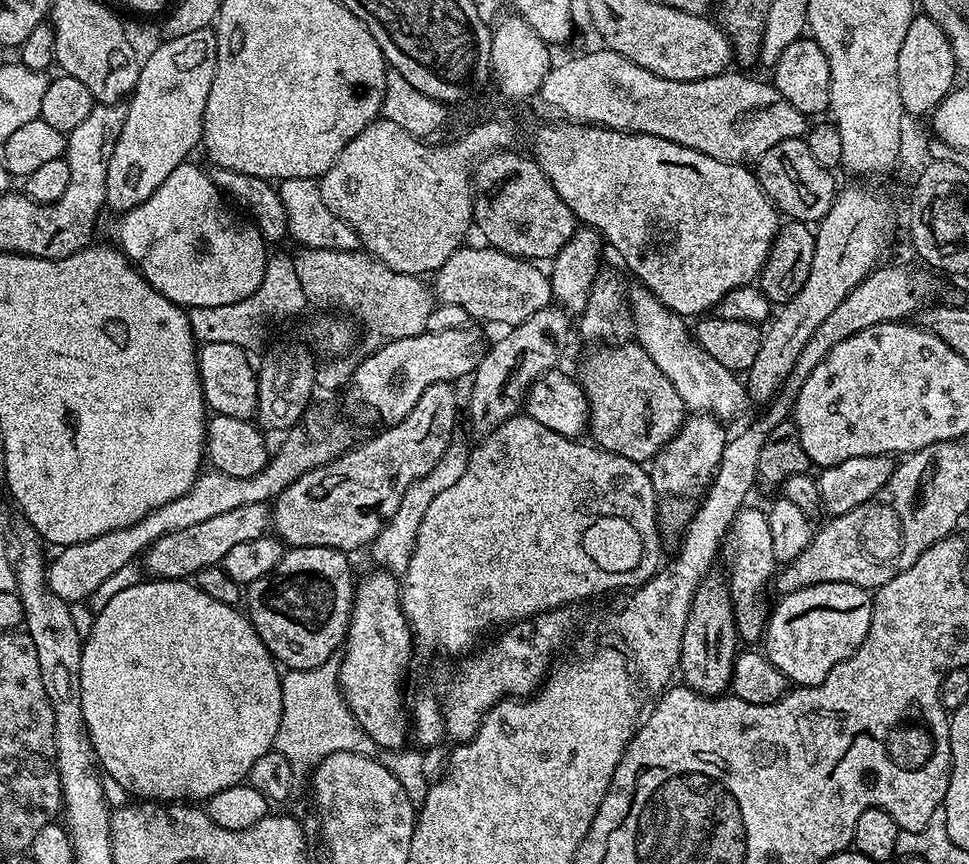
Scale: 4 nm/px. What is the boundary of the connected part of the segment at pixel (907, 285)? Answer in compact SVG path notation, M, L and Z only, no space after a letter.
M886 264L873 268L872 273L849 292L806 342L802 352L798 354L798 362L794 362L788 375L789 381L796 380L794 384L797 389L806 386L806 378L810 378L814 366L818 366L818 362L822 362L822 358L826 358L826 354L838 342L845 341L859 330L870 326L905 321L911 317L908 316L911 312L912 315L919 313L920 309L929 303L928 295L932 292L932 280L923 267L907 268L904 264Z

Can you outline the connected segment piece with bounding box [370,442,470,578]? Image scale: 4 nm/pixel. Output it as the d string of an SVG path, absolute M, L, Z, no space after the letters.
M460 442L452 443L446 454L442 454L438 466L434 466L430 474L418 478L408 487L398 510L394 510L384 529L376 535L376 539L370 545L372 560L376 563L373 565L392 573L397 578L403 577L404 571L410 566L410 558L414 554L414 546L418 538L418 526L422 526L422 517L426 514L426 509L430 506L430 502L434 502L434 498L438 498L438 494L442 494L442 490L454 486L454 482L458 482L458 478L466 474L469 451L469 447L465 447Z

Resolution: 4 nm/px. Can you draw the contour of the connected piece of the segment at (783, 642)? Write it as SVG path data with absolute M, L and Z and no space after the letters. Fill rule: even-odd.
M826 582L781 595L779 599L768 618L762 651L793 685L809 688L822 682L838 662L850 658L862 646L870 630L872 596L867 588Z

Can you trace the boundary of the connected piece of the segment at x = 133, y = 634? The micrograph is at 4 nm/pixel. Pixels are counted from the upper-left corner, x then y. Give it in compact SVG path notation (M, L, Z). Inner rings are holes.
M148 578L122 590L122 594L114 594L114 598L110 598L110 602L106 602L106 606L102 606L102 610L95 613L90 634L82 640L80 693L82 714L88 727L92 749L96 751L99 767L106 775L114 778L118 786L125 788L129 797L139 798L144 802L207 802L214 794L235 784L245 783L250 774L250 766L254 766L254 762L258 762L262 754L273 751L276 743L282 718L281 679L282 672L277 661L269 654L268 647L256 633L256 628L247 615L239 607L214 602L210 594L202 594L202 590L187 579Z

